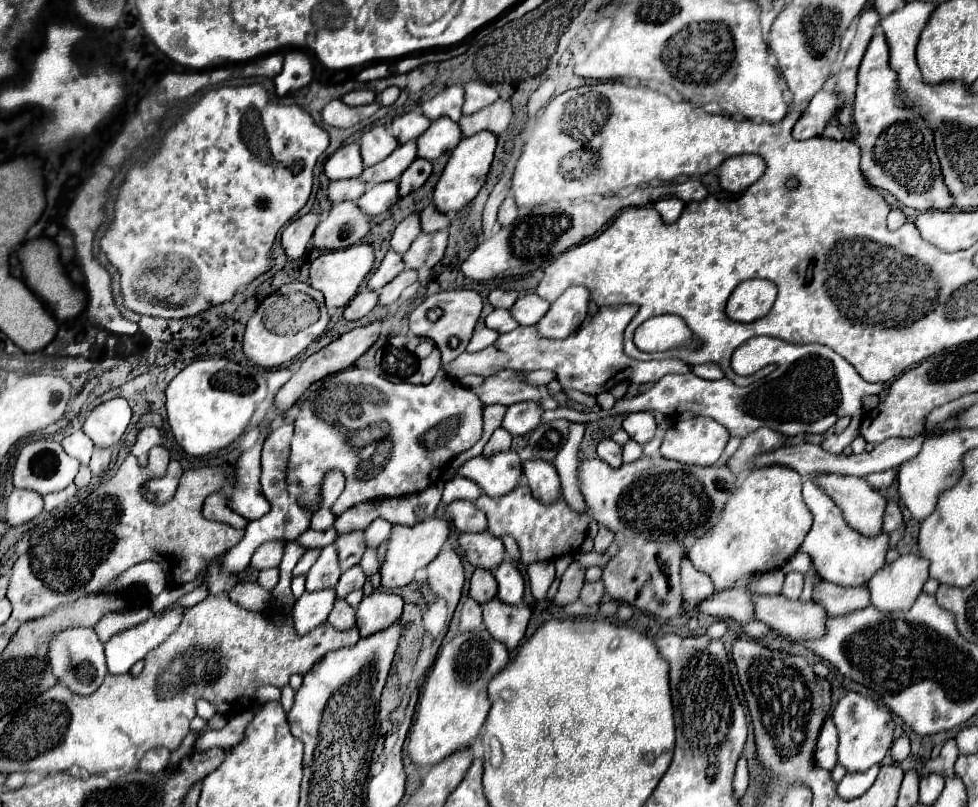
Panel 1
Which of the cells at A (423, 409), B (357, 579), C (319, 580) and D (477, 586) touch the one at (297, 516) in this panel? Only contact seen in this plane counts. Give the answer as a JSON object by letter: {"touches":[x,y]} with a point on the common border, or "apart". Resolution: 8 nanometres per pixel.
{"A":{"touches":[286,472]},"B":"apart","C":"apart","D":"apart"}

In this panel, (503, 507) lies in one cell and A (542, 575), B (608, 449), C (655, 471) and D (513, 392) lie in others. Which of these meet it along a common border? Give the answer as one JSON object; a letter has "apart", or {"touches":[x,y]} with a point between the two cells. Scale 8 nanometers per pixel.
{"A":{"touches":[540,561]},"B":"apart","C":{"touches":[590,512]},"D":"apart"}

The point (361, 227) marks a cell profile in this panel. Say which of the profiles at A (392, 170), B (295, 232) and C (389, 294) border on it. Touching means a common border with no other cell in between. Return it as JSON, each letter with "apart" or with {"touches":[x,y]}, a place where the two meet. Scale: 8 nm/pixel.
{"A":"apart","B":{"touches":[313,232]},"C":"apart"}

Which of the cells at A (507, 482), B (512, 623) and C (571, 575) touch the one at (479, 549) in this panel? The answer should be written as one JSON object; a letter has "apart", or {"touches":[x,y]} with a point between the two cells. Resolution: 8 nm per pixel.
{"A":"apart","B":"apart","C":"apart"}

